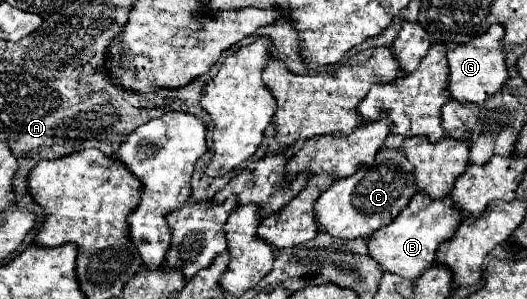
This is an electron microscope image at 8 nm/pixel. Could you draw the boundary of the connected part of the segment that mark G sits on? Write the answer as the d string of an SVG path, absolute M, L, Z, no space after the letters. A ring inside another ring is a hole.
M493 24L485 34L473 38L467 44L457 46L455 50L449 50L449 92L459 102L475 102L481 104L489 96L493 96L501 86L505 86L509 74L507 74L507 54L503 46L505 30L501 24Z

